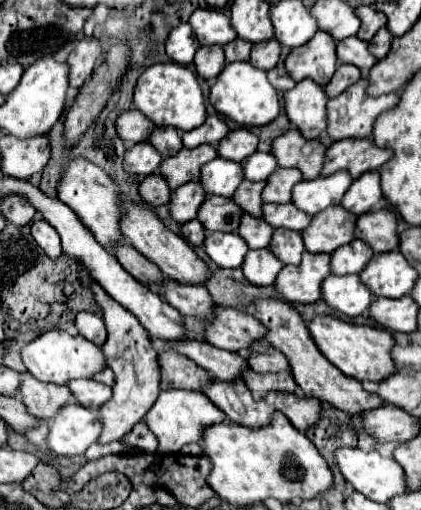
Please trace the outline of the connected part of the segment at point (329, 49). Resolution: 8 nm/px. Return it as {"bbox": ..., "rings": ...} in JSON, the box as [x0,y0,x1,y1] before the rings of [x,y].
{"bbox":[285,31,337,87],"rings":[[[317,31],[309,43],[293,49],[285,59],[285,69],[291,79],[313,79],[325,87],[337,69],[335,41],[325,31]]]}

